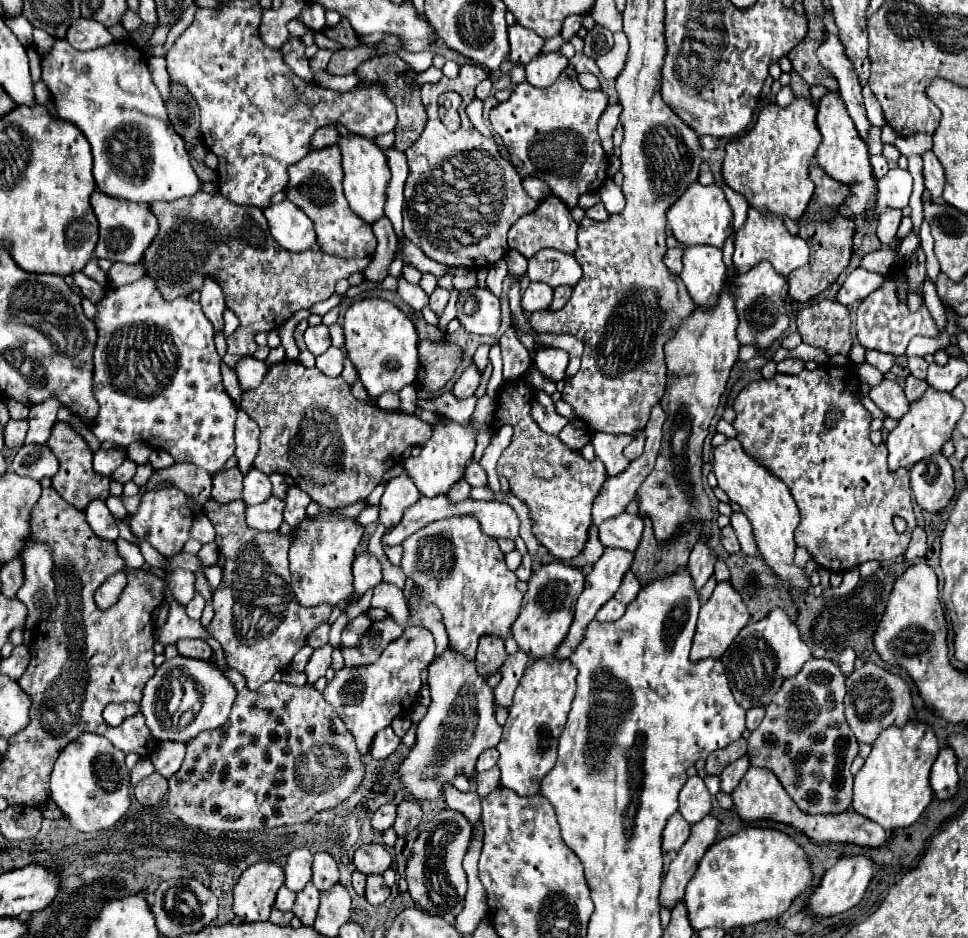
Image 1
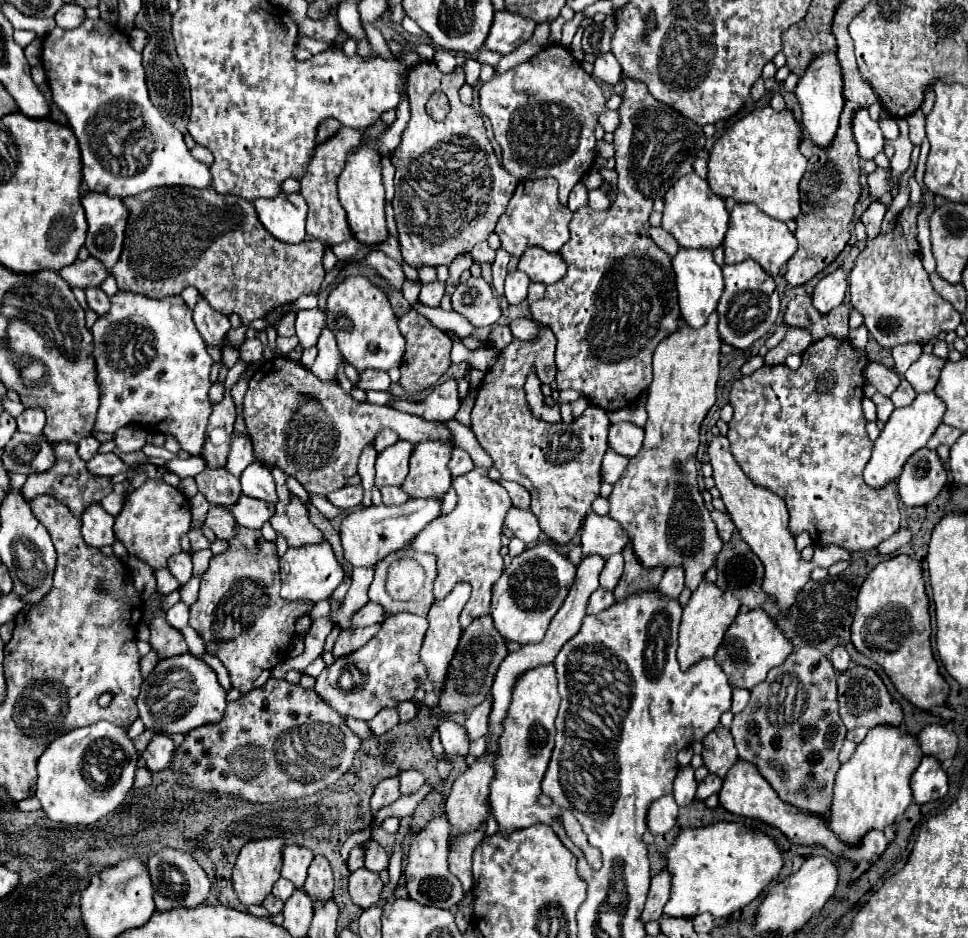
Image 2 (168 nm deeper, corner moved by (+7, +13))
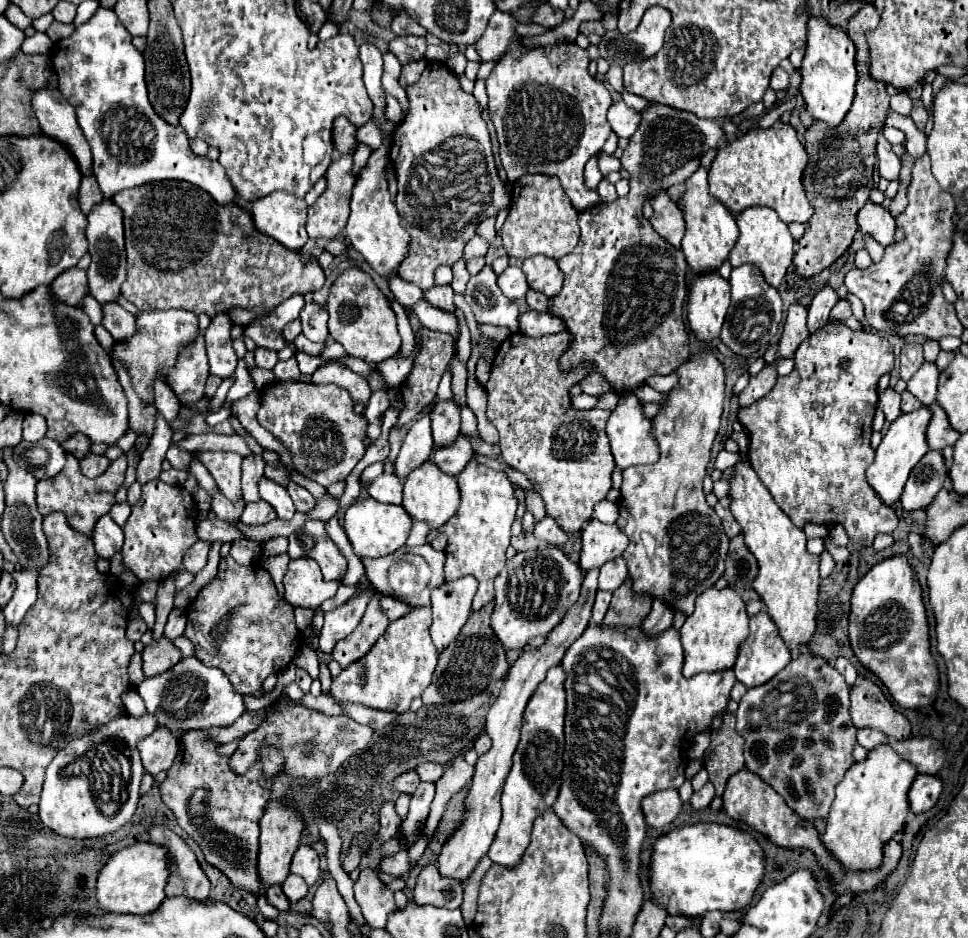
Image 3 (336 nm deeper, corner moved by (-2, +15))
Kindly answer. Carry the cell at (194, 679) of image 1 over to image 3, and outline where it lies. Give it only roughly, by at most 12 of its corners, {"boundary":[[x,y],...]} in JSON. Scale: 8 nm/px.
{"boundary":[[197,658],[137,686],[169,730],[231,726],[243,698]]}

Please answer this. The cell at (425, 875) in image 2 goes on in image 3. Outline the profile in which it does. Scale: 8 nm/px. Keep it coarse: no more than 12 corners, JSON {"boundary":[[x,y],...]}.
{"boundary":[[431,862],[419,872],[417,904],[453,910],[463,902],[463,882],[441,876]]}

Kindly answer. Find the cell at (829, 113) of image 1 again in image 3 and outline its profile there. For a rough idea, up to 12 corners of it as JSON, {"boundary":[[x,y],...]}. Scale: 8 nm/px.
{"boundary":[[811,18],[801,96],[835,128],[855,96],[855,44]]}

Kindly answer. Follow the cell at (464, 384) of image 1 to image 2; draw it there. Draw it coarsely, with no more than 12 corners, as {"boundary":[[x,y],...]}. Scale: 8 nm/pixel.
{"boundary":[[446,380],[420,402],[390,402],[430,422],[456,416],[458,384]]}

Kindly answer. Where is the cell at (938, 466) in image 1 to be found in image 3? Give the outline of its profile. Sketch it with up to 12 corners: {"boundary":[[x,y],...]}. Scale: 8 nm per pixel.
{"boundary":[[929,450],[901,494],[903,510],[925,510],[943,488],[947,468]]}

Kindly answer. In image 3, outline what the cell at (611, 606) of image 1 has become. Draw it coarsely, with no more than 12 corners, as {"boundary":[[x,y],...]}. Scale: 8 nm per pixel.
{"boundary":[[597,592],[593,606],[593,622],[601,624],[609,604],[611,592]]}

